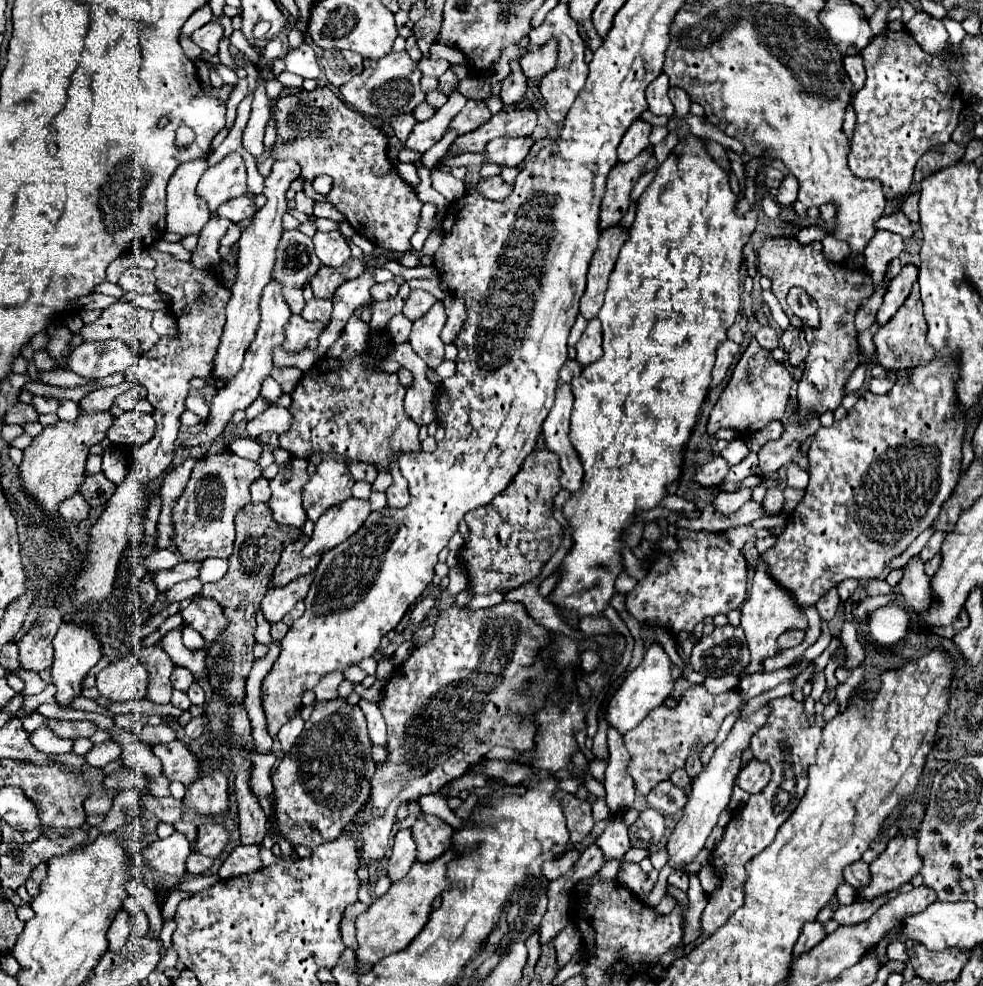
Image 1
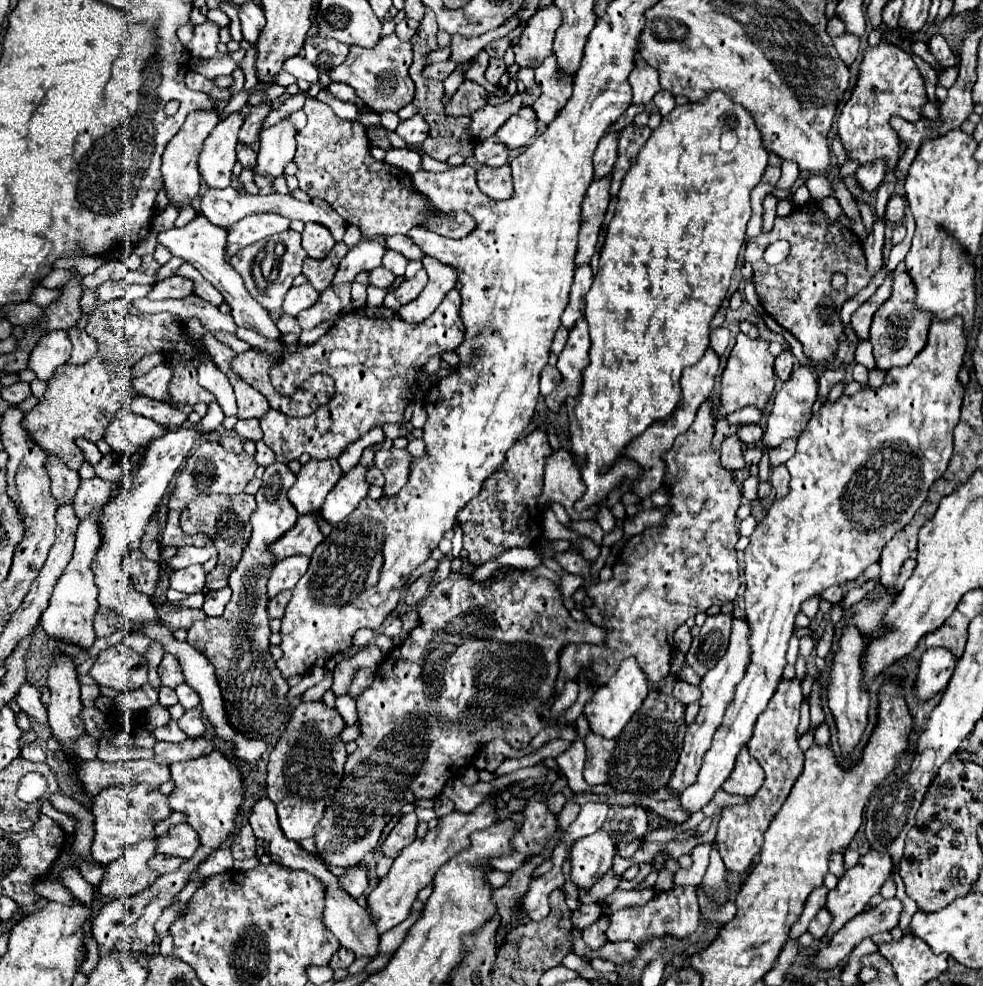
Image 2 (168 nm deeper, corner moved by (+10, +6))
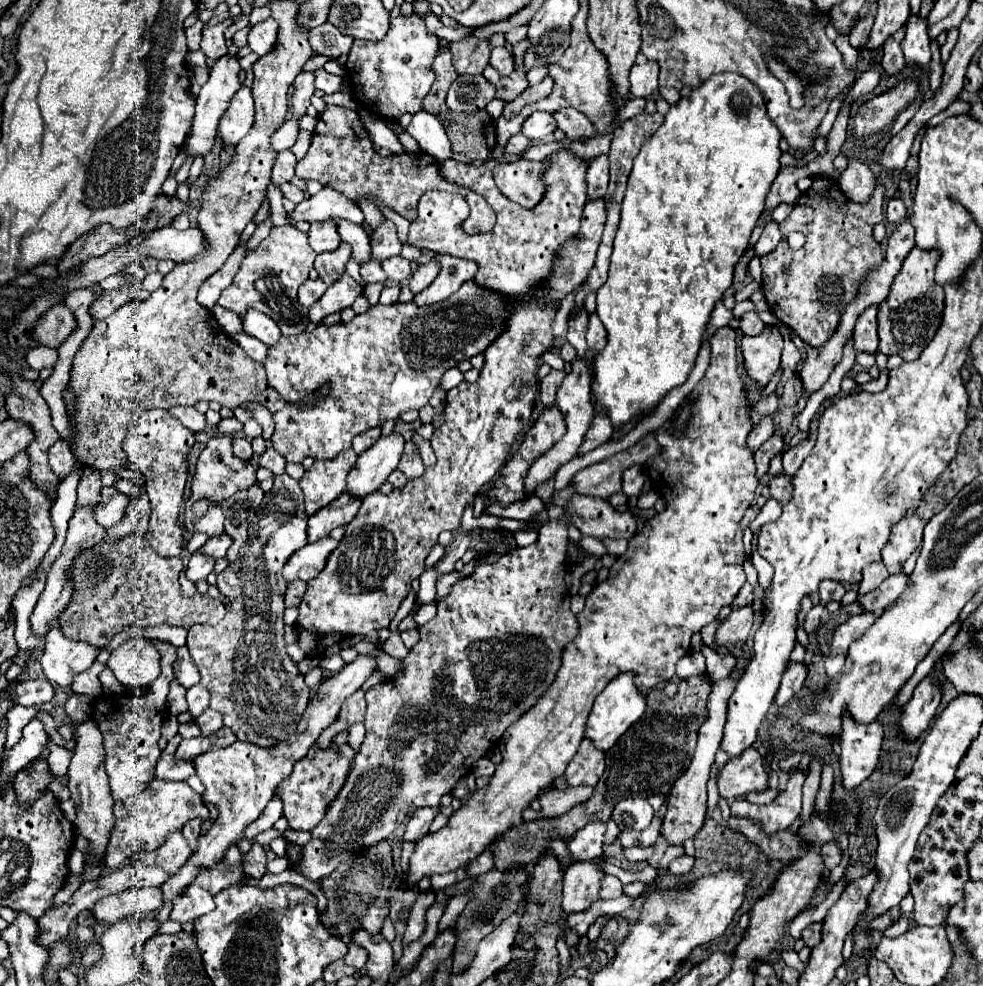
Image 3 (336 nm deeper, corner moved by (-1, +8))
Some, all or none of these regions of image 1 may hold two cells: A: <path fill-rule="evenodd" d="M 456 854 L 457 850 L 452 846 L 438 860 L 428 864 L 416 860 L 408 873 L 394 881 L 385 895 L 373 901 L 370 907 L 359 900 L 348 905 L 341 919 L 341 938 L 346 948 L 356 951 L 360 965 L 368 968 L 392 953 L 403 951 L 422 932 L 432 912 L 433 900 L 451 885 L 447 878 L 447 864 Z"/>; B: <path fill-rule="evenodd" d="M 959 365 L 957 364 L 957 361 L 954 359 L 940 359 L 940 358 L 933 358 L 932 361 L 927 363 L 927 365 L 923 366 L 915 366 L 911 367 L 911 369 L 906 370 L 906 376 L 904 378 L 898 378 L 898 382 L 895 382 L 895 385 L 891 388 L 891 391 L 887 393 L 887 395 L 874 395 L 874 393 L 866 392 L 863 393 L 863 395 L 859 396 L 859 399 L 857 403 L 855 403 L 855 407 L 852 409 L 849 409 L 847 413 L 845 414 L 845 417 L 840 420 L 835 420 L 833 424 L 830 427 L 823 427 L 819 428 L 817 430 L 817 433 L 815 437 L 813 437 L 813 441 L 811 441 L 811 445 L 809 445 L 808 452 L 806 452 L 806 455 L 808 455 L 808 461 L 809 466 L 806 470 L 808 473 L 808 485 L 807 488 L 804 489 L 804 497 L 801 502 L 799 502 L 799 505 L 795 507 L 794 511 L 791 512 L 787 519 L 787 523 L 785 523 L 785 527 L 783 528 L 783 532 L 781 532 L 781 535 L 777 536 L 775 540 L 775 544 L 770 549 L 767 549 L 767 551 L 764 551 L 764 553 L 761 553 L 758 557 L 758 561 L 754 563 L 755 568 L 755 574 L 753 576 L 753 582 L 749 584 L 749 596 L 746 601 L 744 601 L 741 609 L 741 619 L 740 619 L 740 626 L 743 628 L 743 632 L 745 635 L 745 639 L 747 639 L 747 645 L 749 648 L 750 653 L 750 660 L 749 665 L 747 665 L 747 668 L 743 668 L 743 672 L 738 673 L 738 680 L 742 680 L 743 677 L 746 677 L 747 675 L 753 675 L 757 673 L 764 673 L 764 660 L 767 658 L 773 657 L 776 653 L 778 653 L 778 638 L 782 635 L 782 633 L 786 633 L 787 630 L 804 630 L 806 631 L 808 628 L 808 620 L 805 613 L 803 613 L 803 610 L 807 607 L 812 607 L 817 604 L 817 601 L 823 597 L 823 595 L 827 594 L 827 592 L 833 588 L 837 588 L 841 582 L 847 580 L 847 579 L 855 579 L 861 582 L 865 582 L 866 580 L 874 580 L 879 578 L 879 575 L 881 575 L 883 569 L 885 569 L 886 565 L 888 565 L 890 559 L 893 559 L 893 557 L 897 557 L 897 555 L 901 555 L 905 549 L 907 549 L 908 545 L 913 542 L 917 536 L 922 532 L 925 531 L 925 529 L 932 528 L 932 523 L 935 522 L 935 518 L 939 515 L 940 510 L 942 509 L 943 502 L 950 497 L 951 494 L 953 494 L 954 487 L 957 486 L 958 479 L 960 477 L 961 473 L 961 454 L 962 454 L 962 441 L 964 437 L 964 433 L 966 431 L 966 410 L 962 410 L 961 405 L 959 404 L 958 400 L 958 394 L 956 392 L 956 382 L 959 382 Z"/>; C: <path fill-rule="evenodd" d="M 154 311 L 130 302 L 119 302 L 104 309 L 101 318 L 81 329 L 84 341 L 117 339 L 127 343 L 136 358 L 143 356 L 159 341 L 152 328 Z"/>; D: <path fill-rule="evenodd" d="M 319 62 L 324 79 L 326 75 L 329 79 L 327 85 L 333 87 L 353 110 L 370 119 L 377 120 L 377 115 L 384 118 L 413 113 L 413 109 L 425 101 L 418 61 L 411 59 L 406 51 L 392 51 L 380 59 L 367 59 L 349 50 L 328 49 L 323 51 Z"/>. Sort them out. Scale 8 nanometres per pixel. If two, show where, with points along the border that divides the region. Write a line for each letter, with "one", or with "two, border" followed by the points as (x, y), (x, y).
A: two, border (368, 908), (355, 920), (356, 950)
B: two, border (759, 560), (766, 567), (766, 572), (770, 577), (791, 593), (794, 602), (802, 610)
C: one
D: two, border (364, 58), (362, 61), (362, 71), (335, 89)

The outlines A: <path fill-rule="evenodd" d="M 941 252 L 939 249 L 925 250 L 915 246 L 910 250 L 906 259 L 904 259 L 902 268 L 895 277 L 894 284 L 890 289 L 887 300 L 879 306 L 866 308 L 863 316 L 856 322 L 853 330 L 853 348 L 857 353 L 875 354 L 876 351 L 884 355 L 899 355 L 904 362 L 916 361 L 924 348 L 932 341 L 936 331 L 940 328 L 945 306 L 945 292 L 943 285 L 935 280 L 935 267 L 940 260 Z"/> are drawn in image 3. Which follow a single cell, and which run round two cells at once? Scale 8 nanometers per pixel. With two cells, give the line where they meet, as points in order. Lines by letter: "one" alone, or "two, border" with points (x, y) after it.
A: two, border (878, 306), (876, 332), (878, 335), (877, 348), (879, 350)

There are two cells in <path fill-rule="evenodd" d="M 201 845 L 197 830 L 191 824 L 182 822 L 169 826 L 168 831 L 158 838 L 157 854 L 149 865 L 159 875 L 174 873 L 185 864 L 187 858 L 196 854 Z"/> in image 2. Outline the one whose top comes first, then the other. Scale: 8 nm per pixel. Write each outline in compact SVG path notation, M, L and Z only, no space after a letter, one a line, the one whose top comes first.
M182 822L169 826L168 831L158 838L157 854L190 858L196 854L200 845L201 840L197 830L193 829L191 824Z
M159 853L151 858L149 865L152 869L156 870L159 875L166 875L168 873L174 873L185 864L187 858L183 857L169 857L163 853Z

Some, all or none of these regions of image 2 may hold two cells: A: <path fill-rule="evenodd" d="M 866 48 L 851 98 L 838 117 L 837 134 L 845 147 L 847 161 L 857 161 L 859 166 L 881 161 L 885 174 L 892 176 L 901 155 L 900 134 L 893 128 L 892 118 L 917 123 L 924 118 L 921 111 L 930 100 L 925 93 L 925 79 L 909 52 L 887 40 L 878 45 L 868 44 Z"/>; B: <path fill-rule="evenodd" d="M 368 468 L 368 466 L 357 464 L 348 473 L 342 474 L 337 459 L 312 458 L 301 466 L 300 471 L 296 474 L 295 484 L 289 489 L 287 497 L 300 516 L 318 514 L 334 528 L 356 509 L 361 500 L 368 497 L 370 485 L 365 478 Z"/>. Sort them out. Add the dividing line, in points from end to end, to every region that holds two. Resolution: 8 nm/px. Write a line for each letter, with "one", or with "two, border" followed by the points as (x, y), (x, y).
A: one
B: two, border (342, 474), (340, 479), (327, 493), (318, 513)

